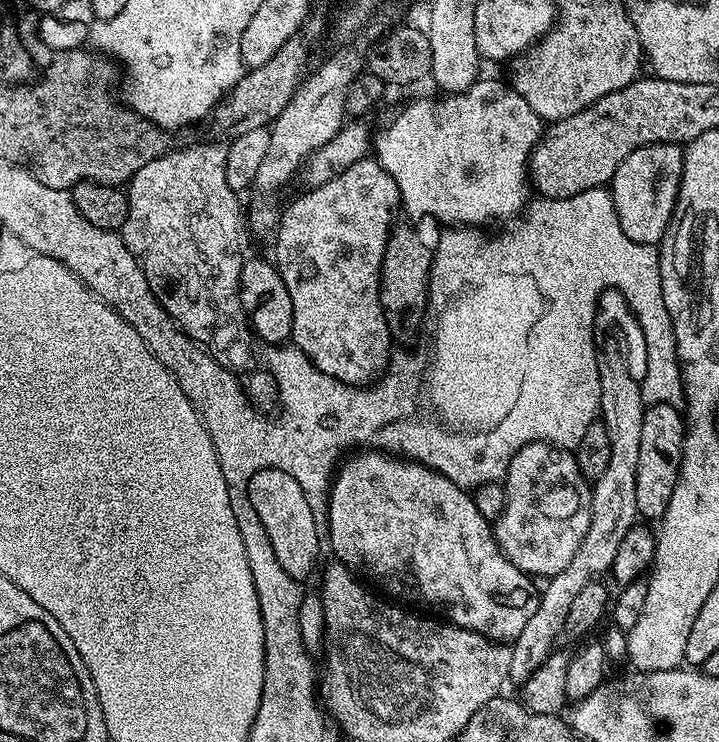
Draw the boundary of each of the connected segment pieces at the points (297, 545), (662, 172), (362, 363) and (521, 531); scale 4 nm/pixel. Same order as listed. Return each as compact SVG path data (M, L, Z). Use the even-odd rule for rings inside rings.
M263 468L254 474L254 478L250 478L248 497L254 510L258 510L262 526L266 526L266 534L270 534L270 546L274 546L274 558L278 566L282 566L282 570L295 580L307 581L320 556L322 528L316 523L314 510L310 510L310 502L300 483L286 474L286 470Z
M651 144L642 146L618 166L610 181L610 195L614 210L621 222L622 233L633 242L659 245L668 229L680 189L684 148L679 144Z
M365 158L356 164L354 168L348 168L341 176L336 176L330 182L326 182L317 188L304 190L297 200L288 204L288 209L281 211L278 216L278 227L275 229L276 256L274 263L282 274L282 282L286 282L286 290L290 290L290 302L294 302L294 326L292 327L291 343L302 350L302 354L309 354L325 371L333 375L342 376L348 380L364 380L372 372L380 368L387 351L387 333L381 317L384 315L382 302L380 301L380 271L382 270L382 258L386 254L386 242L394 227L392 221L392 207L400 204L400 191L393 178L384 168L376 163L375 159Z
M553 444L524 445L514 454L503 485L504 509L494 522L496 545L504 551L510 562L518 566L518 570L533 578L551 578L566 570L566 566L570 566L570 558L574 558L574 550L578 550L582 538L586 538L592 513L590 481L582 474L582 470L578 470L575 455L569 449L557 448ZM539 552L544 564L532 564L532 556L538 555Z

